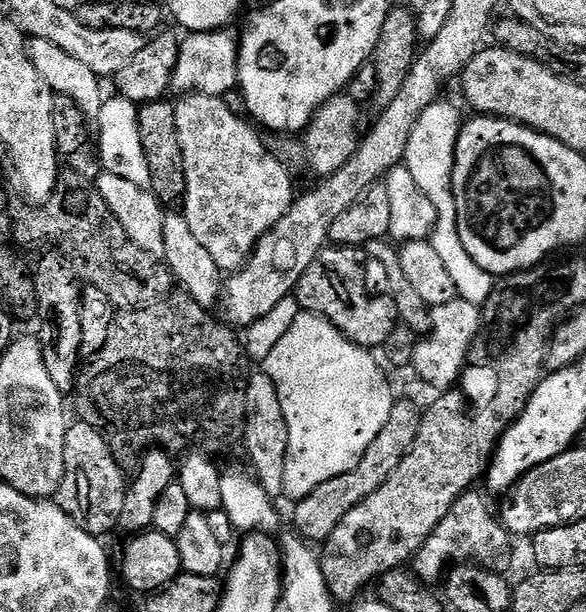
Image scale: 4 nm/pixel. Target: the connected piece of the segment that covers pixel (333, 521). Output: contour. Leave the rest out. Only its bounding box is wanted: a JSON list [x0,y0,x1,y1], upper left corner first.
[292,399,422,541]

